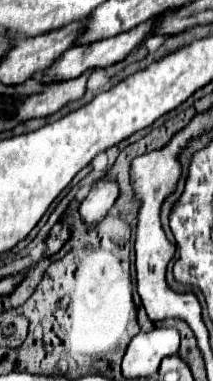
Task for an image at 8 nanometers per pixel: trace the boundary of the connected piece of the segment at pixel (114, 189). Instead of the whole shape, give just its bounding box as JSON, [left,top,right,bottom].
[80,181,118,225]

